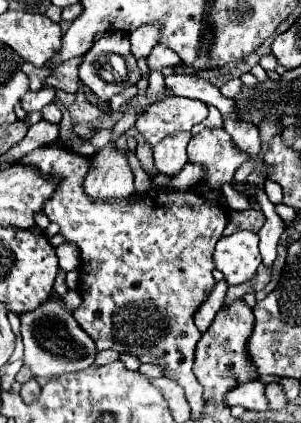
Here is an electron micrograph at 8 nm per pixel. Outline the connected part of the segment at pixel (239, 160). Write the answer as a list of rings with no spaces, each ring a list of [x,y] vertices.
[[[204,129],[196,133],[188,143],[188,159],[190,163],[202,165],[204,179],[202,185],[212,193],[220,195],[222,185],[230,183],[236,169],[248,161],[248,153],[240,151],[228,131],[220,129]]]

